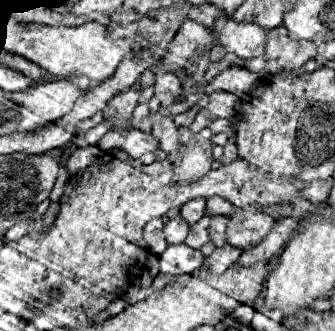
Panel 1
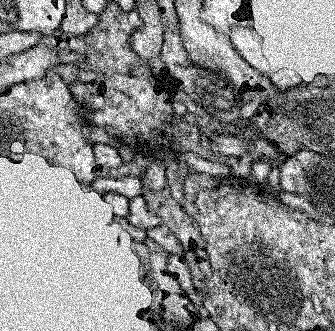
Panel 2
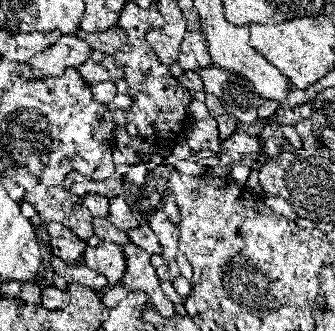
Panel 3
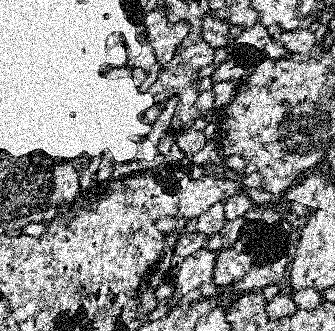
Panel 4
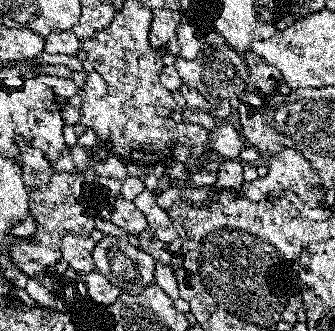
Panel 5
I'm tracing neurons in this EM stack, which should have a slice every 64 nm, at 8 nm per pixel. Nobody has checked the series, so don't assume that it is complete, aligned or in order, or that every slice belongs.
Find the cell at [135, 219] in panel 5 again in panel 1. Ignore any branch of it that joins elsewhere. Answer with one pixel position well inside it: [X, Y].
[195, 210]

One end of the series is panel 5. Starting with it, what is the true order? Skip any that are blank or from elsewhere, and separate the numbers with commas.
5, 2, 3, 4, 1

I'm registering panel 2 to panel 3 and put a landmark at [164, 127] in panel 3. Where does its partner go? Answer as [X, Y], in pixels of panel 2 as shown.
[145, 128]

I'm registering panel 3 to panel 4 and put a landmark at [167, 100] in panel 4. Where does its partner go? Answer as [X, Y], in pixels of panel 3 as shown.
[167, 104]

